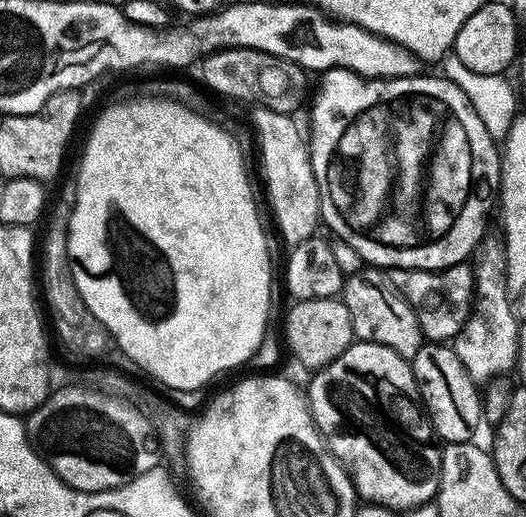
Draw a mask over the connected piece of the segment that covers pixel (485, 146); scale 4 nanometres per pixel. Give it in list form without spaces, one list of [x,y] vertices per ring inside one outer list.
[[[480,119],[474,120],[470,126],[464,126],[464,130],[468,130],[468,138],[472,138],[472,178],[476,178],[476,190],[472,190],[472,202],[468,202],[468,206],[464,206],[464,214],[460,214],[460,222],[456,222],[456,226],[452,226],[452,234],[448,234],[448,238],[444,238],[444,242],[436,242],[436,246],[428,246],[428,270],[446,270],[449,266],[467,263],[476,250],[477,244],[485,238],[487,230],[484,229],[488,226],[488,213],[491,212],[492,205],[495,207],[498,202],[502,165],[502,154],[498,149],[498,142],[491,138]]]

